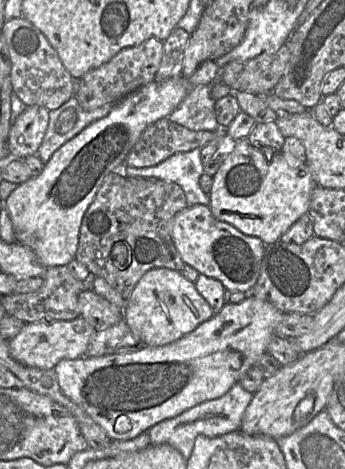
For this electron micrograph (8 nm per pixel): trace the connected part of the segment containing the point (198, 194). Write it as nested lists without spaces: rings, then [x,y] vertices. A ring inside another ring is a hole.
[[[201,148],[176,153],[157,165],[143,168],[126,167],[119,173],[126,177],[156,178],[178,184],[184,191],[187,206],[209,205],[209,195],[203,192],[199,179],[204,173]]]

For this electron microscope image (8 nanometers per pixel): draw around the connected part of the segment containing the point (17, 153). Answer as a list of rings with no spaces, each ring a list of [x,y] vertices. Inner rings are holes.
[[[28,106],[11,124],[7,139],[10,158],[37,154],[48,126],[49,111],[43,106]]]

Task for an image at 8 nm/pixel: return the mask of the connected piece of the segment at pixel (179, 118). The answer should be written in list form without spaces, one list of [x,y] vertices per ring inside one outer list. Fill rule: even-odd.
[[[212,84],[192,88],[168,119],[194,131],[214,132],[221,129],[215,116],[211,89]]]

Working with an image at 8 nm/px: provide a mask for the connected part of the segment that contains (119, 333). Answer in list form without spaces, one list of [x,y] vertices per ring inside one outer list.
[[[122,320],[113,326],[96,331],[85,356],[99,357],[134,352],[144,347],[145,344],[134,336],[129,326]]]

